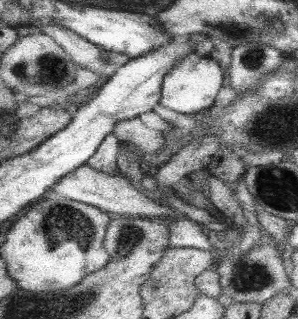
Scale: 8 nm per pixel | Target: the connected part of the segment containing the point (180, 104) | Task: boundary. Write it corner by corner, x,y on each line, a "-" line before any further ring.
189,52
181,60
177,60
163,76
158,103
179,114
195,114
213,106
222,82
223,73
218,62
215,62
209,55

